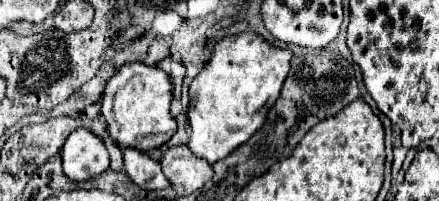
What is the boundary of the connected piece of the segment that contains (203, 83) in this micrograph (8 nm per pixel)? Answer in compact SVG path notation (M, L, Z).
M251 31L227 35L217 41L213 57L189 85L189 149L197 157L215 163L217 159L225 159L225 155L261 129L261 123L265 123L267 111L271 103L275 103L289 73L291 57L293 53L289 49L275 47Z

